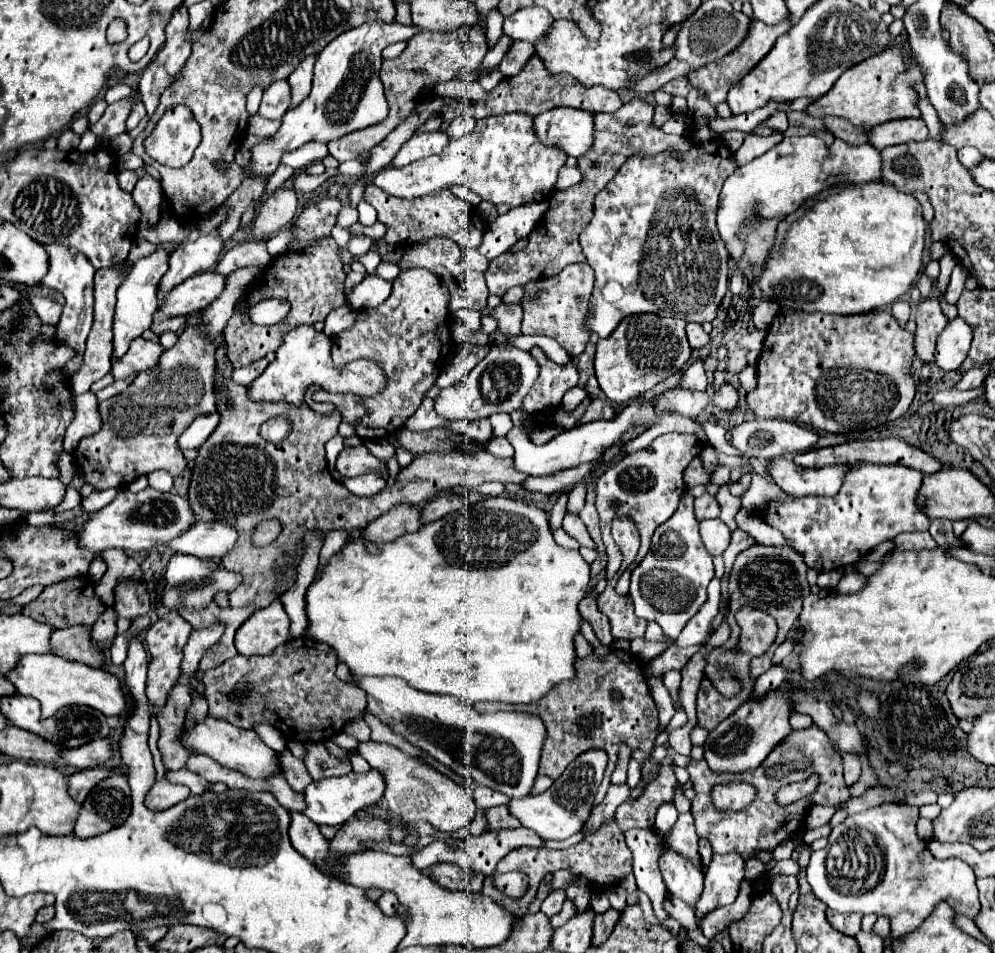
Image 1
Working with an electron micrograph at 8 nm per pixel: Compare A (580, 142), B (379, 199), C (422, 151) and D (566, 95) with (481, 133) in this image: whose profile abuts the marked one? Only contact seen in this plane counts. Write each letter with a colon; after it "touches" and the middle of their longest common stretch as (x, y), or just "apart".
A: touches (544, 143)
B: touches (404, 197)
C: touches (420, 158)
D: touches (507, 113)

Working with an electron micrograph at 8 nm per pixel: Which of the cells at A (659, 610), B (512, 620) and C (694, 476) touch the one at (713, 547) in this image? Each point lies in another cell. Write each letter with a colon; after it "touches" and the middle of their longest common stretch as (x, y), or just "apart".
A: touches (702, 540)
B: apart
C: apart

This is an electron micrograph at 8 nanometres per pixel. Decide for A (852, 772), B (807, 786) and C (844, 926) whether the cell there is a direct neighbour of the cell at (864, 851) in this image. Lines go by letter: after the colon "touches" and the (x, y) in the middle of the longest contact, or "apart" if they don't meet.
A: apart
B: apart
C: touches (843, 912)

